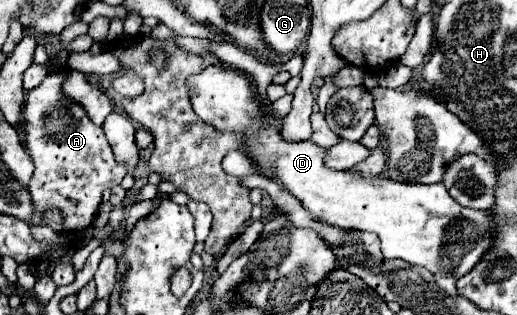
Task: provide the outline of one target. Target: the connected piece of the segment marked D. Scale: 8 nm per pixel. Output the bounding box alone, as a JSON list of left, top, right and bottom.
[186,64,492,298]

